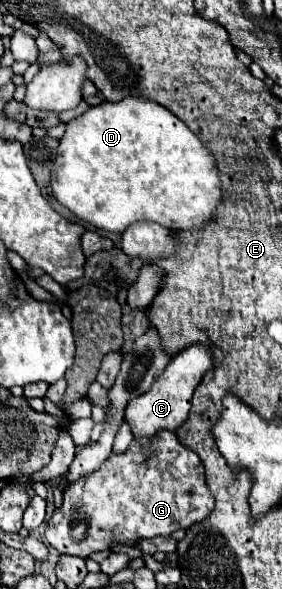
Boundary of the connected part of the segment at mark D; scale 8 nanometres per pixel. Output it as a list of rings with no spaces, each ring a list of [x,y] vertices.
[[[125,97],[117,103],[109,103],[109,101],[103,101],[95,107],[89,107],[83,115],[71,119],[67,123],[67,131],[65,135],[61,137],[59,141],[59,149],[57,149],[57,159],[55,159],[55,165],[53,165],[53,171],[51,171],[51,189],[53,189],[53,195],[55,199],[65,205],[73,215],[77,215],[79,219],[95,225],[97,229],[103,229],[103,231],[111,231],[111,233],[123,233],[129,225],[137,223],[137,221],[155,221],[163,227],[169,227],[171,231],[179,231],[179,229],[193,229],[193,227],[201,227],[207,219],[211,219],[211,215],[215,213],[217,205],[221,203],[221,177],[217,173],[217,167],[215,167],[215,159],[213,155],[207,151],[207,147],[199,141],[197,135],[191,133],[191,129],[181,121],[177,119],[169,109],[153,103],[151,99],[141,99],[141,97]]]

